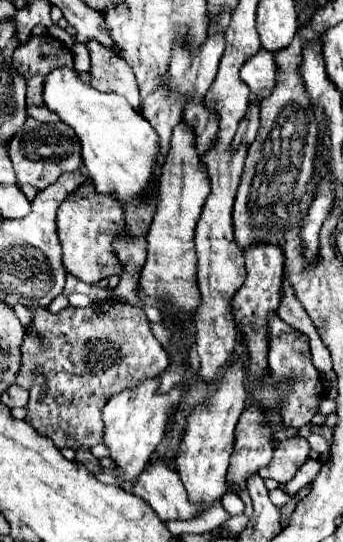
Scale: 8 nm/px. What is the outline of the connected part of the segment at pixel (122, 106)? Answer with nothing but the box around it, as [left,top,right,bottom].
[44,67,158,203]

